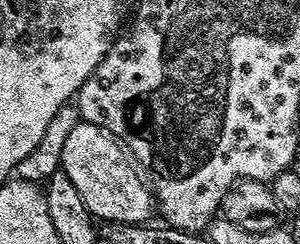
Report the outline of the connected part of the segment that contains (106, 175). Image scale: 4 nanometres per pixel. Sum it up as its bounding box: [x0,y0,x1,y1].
[60,121,154,224]

